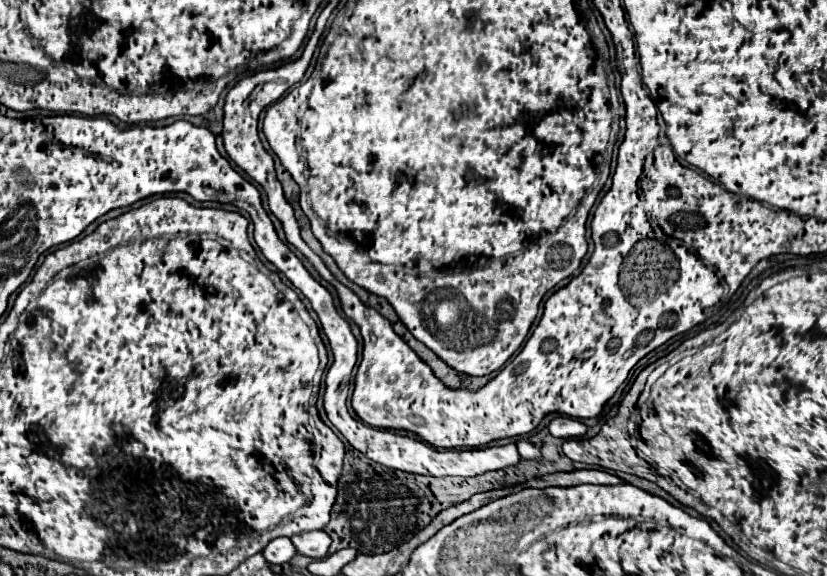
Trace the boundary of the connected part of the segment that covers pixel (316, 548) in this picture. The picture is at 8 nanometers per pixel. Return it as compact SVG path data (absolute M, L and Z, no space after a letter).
M320 530L294 534L294 536L290 536L290 540L292 540L296 552L302 556L308 556L308 558L322 558L328 554L328 548L330 548L330 536L326 536Z

